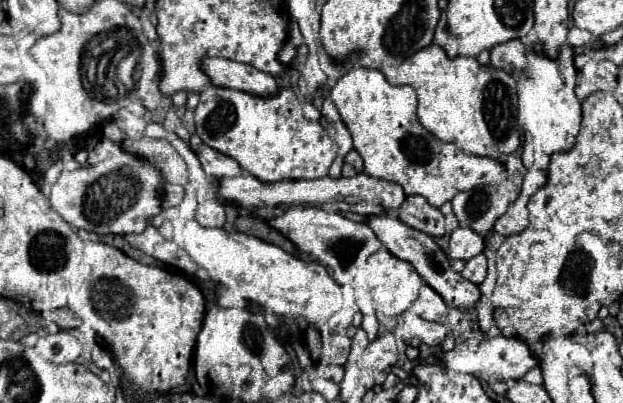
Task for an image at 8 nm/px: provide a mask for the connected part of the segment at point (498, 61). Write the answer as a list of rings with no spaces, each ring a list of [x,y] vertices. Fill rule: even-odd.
[[[513,38],[511,42],[503,42],[503,46],[495,46],[495,50],[491,50],[491,66],[507,70],[523,70],[527,60],[527,50],[529,46],[525,46],[517,38]]]

